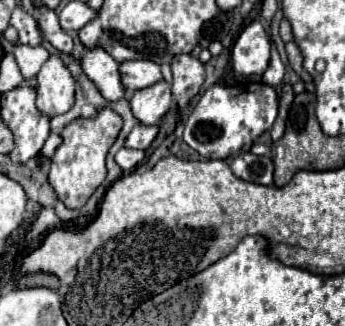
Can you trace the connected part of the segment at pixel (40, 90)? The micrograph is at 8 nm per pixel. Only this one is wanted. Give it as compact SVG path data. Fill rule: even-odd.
M52 55L36 75L36 107L42 115L54 117L74 105L74 79L60 57Z

